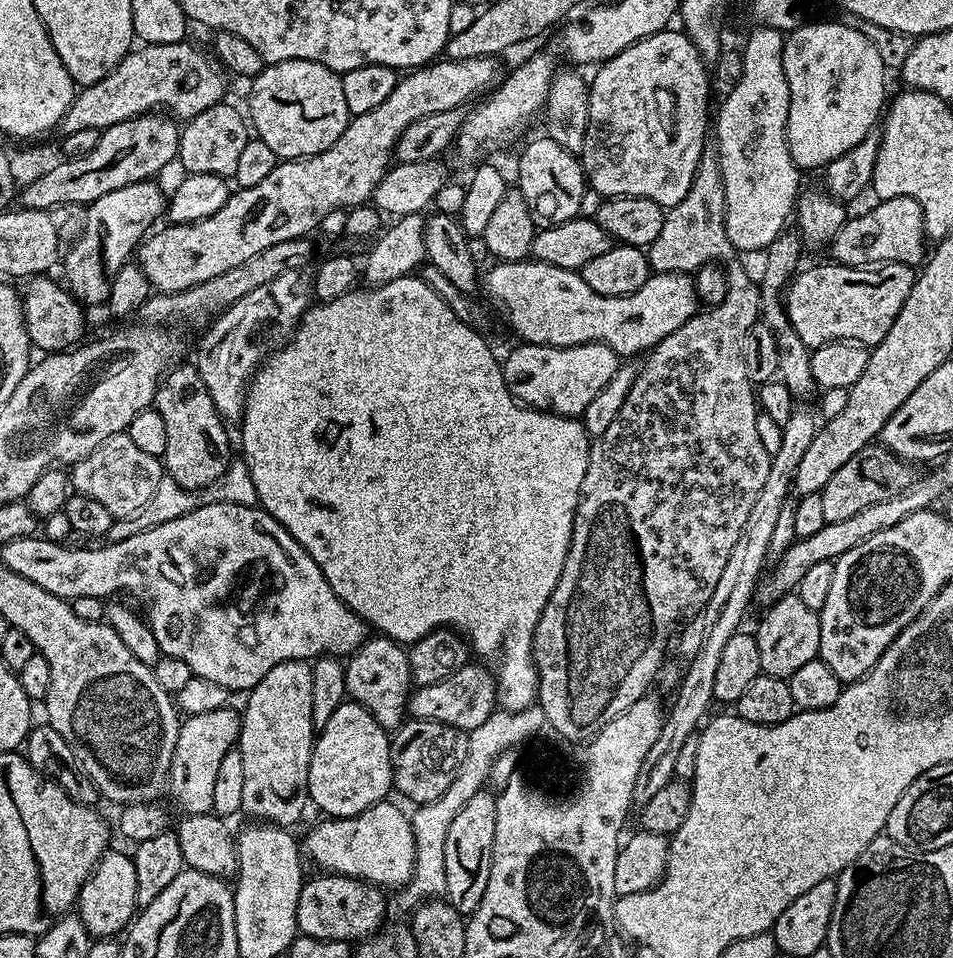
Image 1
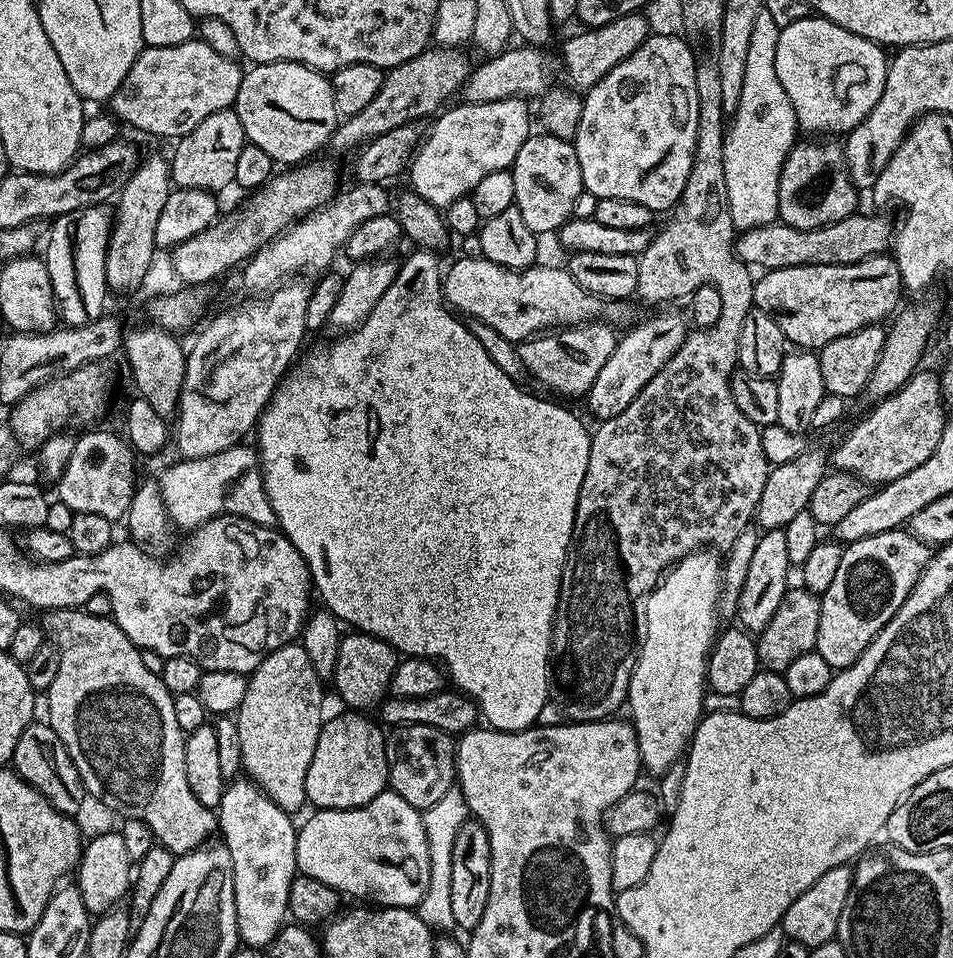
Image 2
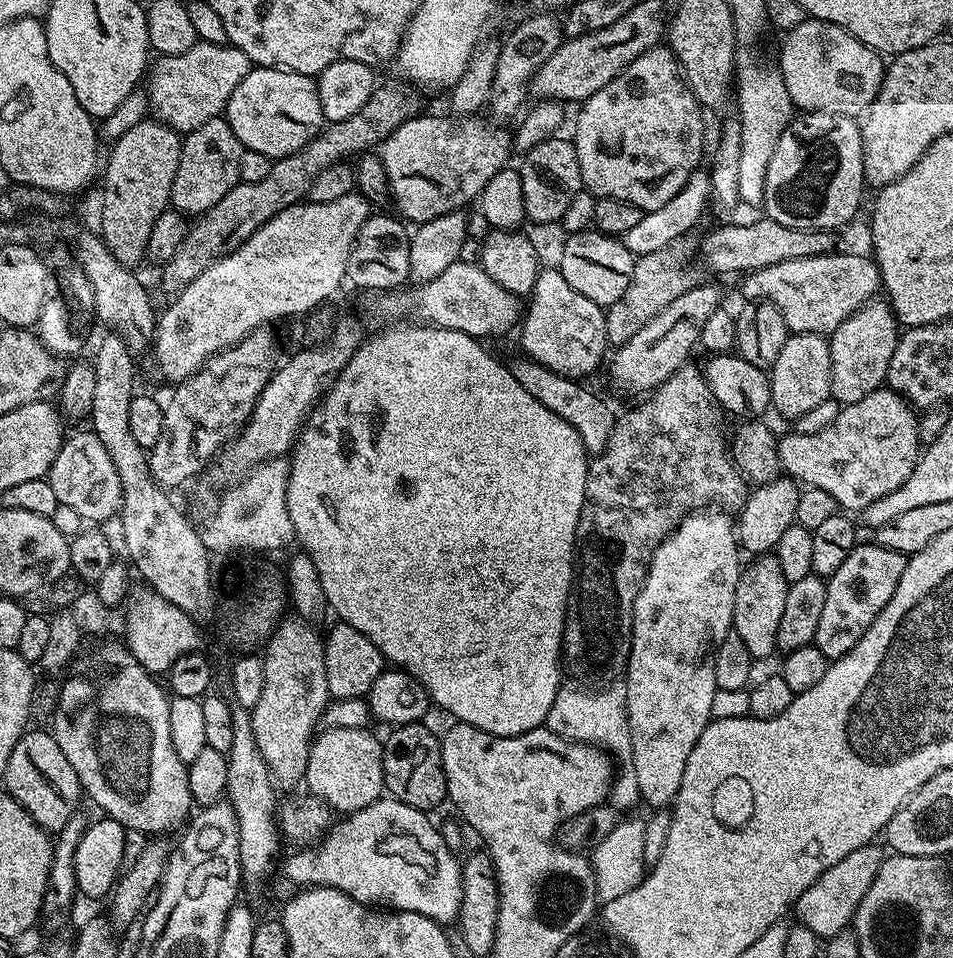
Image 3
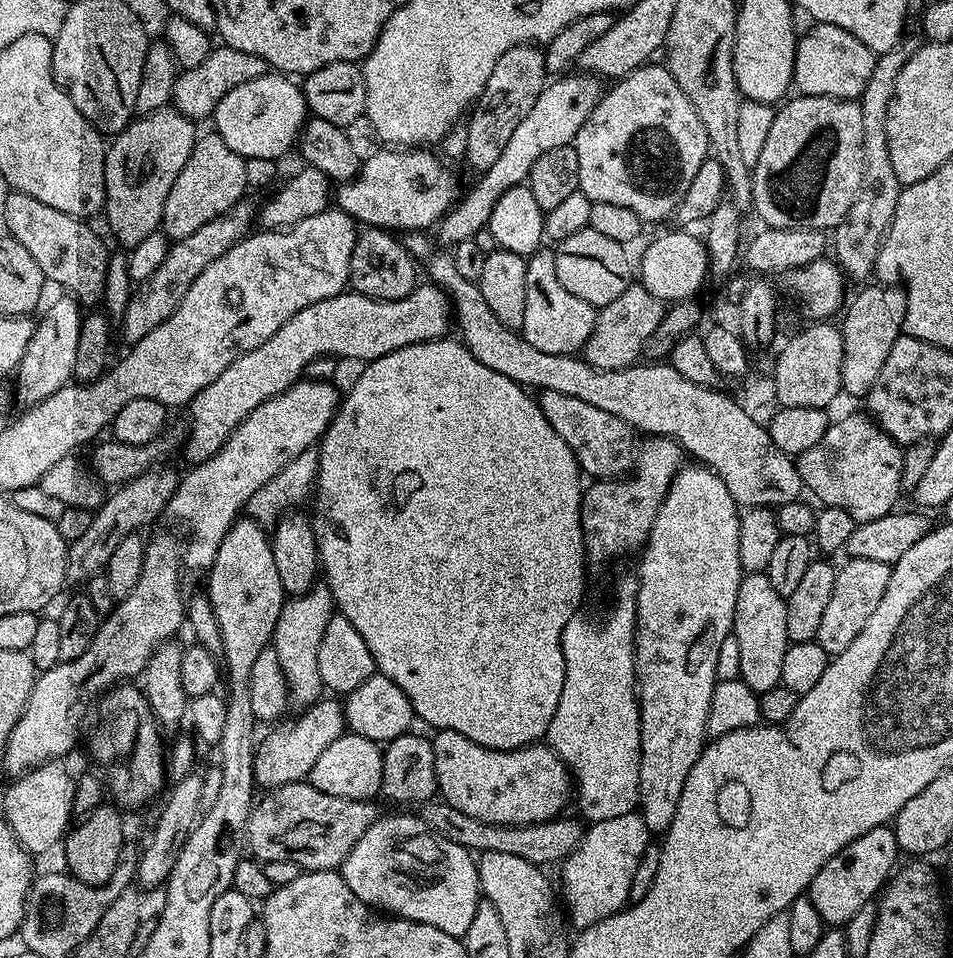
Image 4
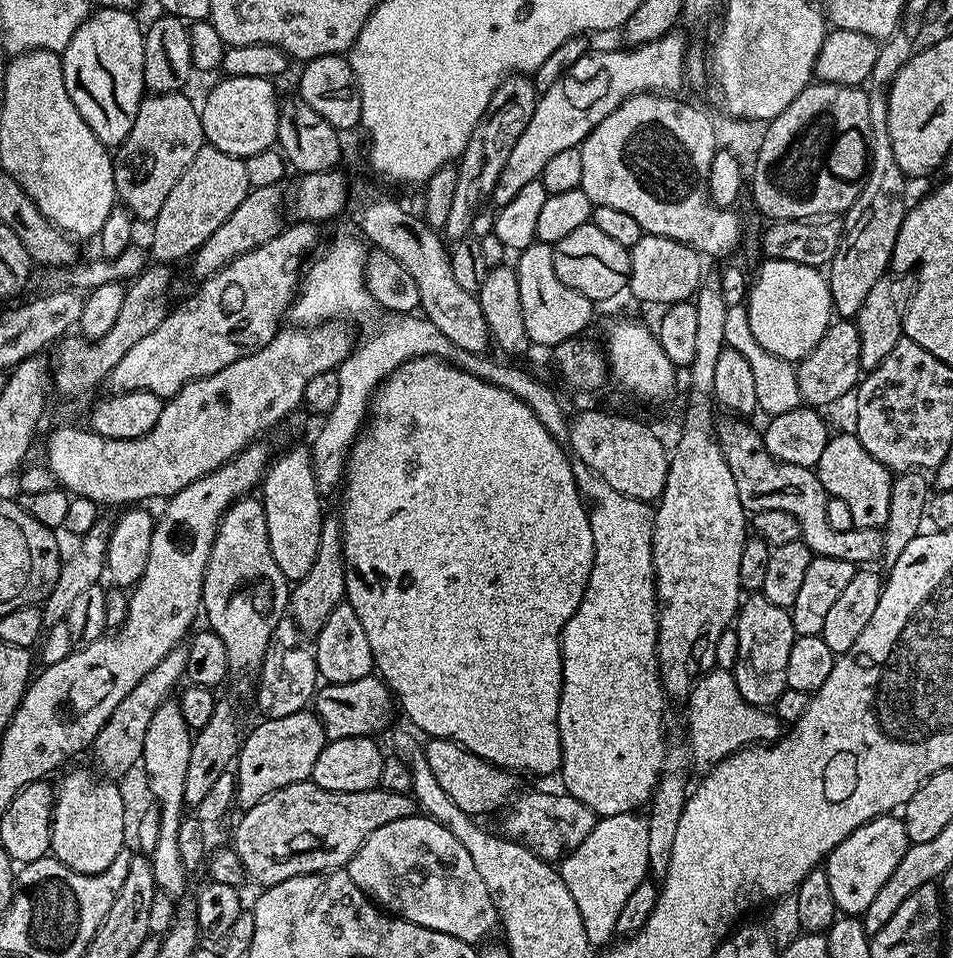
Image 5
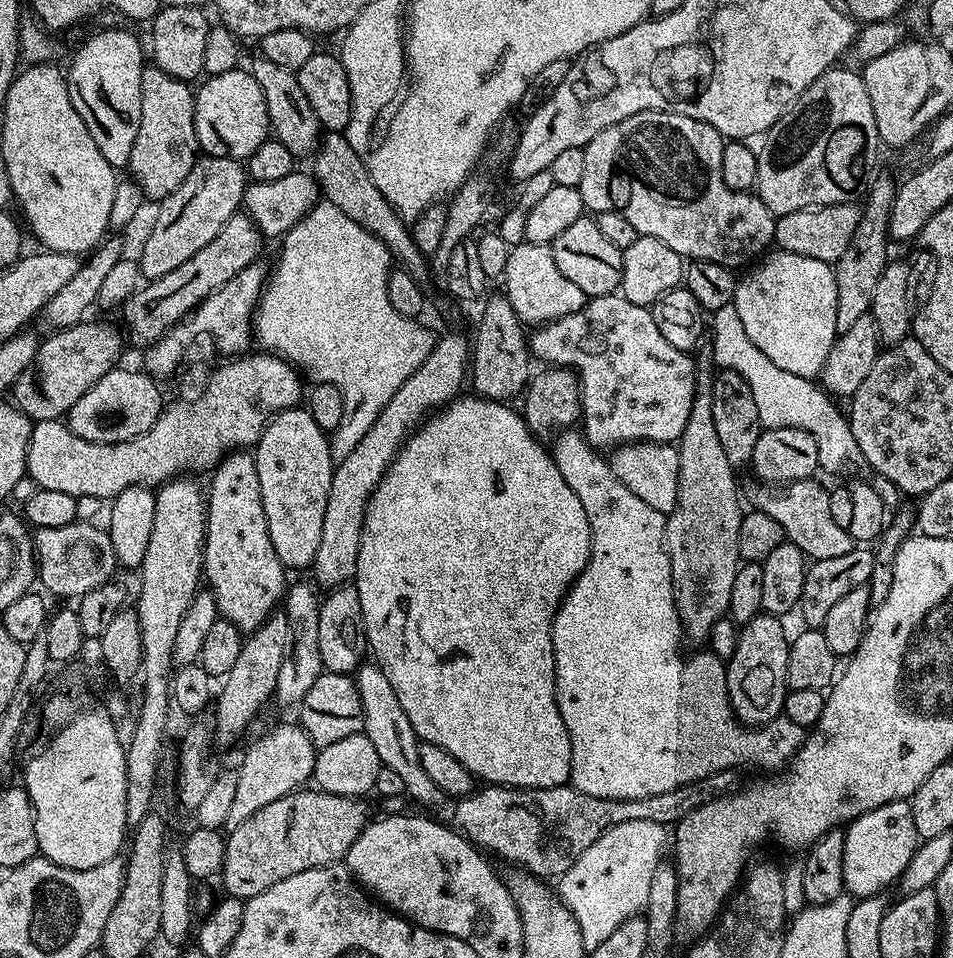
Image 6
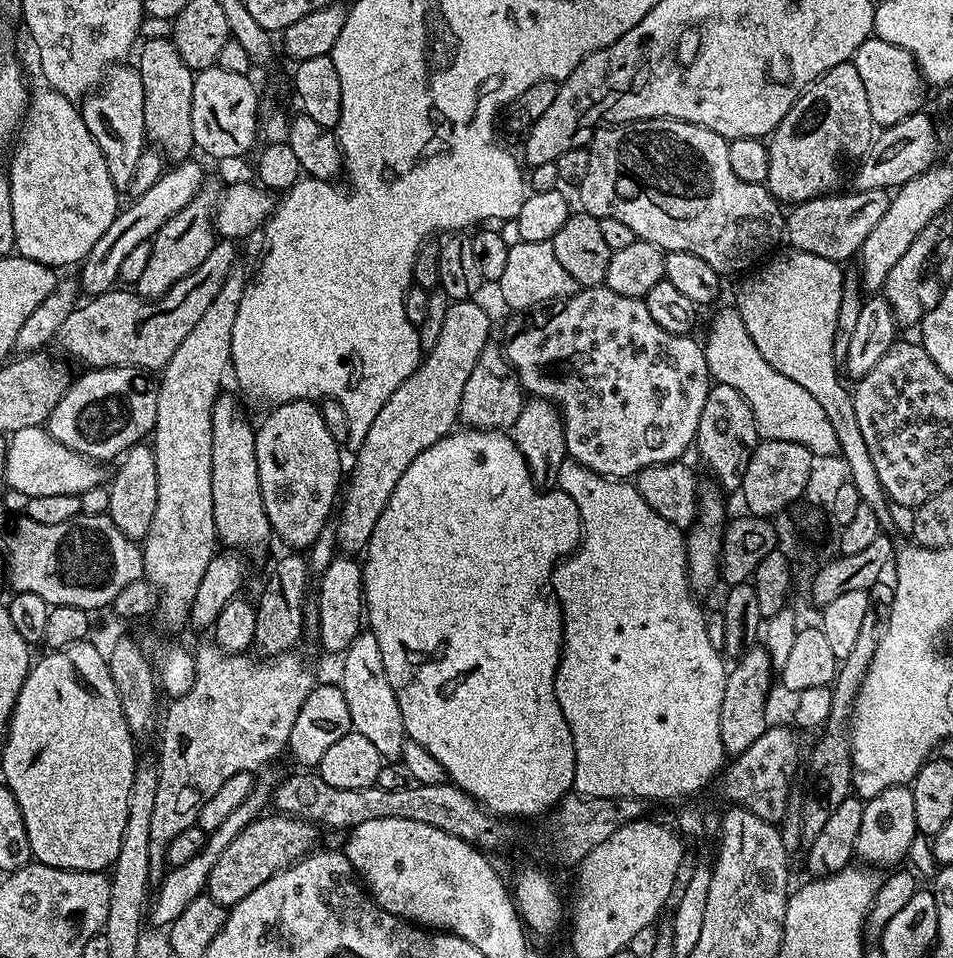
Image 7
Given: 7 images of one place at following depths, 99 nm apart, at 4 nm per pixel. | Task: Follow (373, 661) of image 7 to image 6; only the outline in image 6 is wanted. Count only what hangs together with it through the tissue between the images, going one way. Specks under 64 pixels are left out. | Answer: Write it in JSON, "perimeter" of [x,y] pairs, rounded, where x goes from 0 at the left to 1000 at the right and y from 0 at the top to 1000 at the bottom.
{"perimeter":[[[383,691],[374,698],[371,709],[376,716],[376,729],[380,729],[380,745],[382,746],[382,767],[392,775],[392,783],[397,783],[400,799],[416,805],[422,812],[424,831],[438,835],[441,839],[454,839],[462,843],[468,838],[468,832],[460,820],[443,804],[443,795],[439,791],[442,773],[439,771],[434,758],[430,758],[430,749],[426,749],[426,741],[418,734],[418,724],[413,724],[413,716],[401,704],[398,693]]]}

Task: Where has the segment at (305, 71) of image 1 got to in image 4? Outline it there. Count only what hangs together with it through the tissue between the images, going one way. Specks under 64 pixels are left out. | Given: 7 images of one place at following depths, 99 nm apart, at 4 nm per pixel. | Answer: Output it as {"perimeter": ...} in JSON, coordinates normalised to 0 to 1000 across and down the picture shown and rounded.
{"perimeter":[[[278,77],[267,81],[267,86],[246,90],[246,94],[241,94],[241,98],[237,98],[237,102],[233,102],[227,112],[226,141],[231,142],[241,157],[257,167],[279,165],[293,168],[294,163],[300,162],[305,154],[307,158],[324,120],[316,89],[305,86],[311,87],[298,77]]]}

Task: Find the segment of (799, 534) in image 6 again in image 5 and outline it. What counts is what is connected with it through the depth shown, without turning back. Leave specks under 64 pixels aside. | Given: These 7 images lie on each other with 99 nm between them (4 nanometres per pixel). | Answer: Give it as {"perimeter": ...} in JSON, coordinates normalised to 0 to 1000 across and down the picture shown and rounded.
{"perimeter":[[[764,436],[757,447],[754,444],[753,458],[766,486],[766,495],[770,495],[770,507],[774,507],[774,520],[782,535],[825,532],[825,537],[833,537],[839,550],[839,563],[853,580],[884,582],[884,587],[899,591],[915,591],[924,584],[928,559],[924,552],[895,550],[885,555],[875,553],[875,549],[867,545],[867,528],[871,519],[853,490],[812,479],[804,470],[801,454],[776,436]]]}

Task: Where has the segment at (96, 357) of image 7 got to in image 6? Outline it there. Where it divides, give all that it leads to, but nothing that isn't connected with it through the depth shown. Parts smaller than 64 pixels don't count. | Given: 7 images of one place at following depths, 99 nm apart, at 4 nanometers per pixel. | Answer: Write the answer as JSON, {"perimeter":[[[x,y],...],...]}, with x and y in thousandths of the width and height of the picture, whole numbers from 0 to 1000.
{"perimeter":[[[249,223],[208,261],[196,273],[191,273],[186,282],[178,282],[170,290],[152,295],[146,304],[134,312],[128,319],[130,334],[134,340],[132,349],[135,356],[148,363],[154,363],[166,356],[182,341],[189,337],[201,325],[211,317],[214,312],[225,303],[237,299],[246,286],[258,282],[258,278],[272,272],[273,262],[279,255],[278,247],[273,245],[265,232],[259,223]]]}

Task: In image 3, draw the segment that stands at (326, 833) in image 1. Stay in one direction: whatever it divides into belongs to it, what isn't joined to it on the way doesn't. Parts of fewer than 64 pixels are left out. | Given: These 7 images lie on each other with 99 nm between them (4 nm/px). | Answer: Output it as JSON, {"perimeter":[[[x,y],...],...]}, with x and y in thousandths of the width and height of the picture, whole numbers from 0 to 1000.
{"perimeter":[[[400,833],[393,835],[375,848],[366,848],[358,858],[349,859],[343,873],[331,883],[319,883],[311,889],[296,906],[301,914],[312,925],[331,925],[333,927],[349,927],[378,944],[398,946],[403,950],[417,952],[433,952],[456,960],[463,967],[477,961],[483,954],[485,942],[484,899],[478,898],[480,890],[470,885],[465,877],[462,865],[449,857],[446,849],[437,843],[426,841],[421,835]]]}

